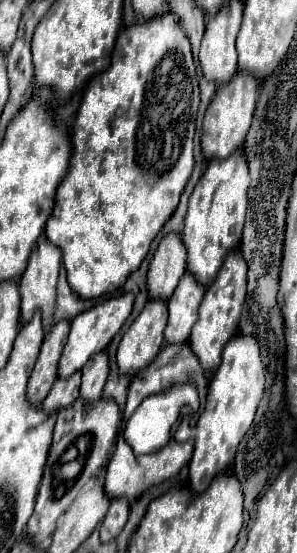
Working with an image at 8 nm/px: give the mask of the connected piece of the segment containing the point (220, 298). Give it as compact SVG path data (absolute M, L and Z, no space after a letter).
M233 249L231 253L227 253L215 283L207 289L199 307L199 319L193 325L191 337L189 337L189 345L193 353L199 357L205 371L215 371L219 367L223 347L237 331L245 295L247 295L247 263L243 259L243 253L239 249Z

